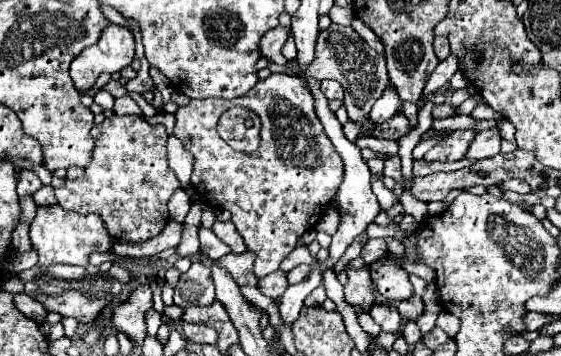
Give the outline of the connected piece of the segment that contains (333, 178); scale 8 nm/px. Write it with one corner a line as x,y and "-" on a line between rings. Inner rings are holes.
285,73
269,75
267,81
259,81
259,83
257,83
245,97
239,97
239,99
235,99
235,101
223,101
223,99
191,99
189,105
177,109
177,113
175,113
177,123
175,123
175,131
173,131
173,135
183,143
183,147
185,147
185,149
193,155
193,159
195,159
195,163
193,163
193,179
191,179
193,187
195,187
197,193
201,195
203,203
207,203
207,205
213,207
213,209
227,209
227,211
231,213
231,221
233,221
233,225
237,227
239,235
245,239
247,251
255,255
255,275
257,275
257,279
263,279
267,273
279,269
281,261
295,249
297,239
299,239
305,231
309,231
311,225
317,223
317,219
319,219
323,207
333,199
333,195
337,193
339,181
343,181
343,159
335,153
335,149
333,149
329,137
323,133
323,125
319,123
319,117
317,117
317,113
315,113
313,93
307,89
307,81
301,79
299,75
285,75
-
239,99
243,99
241,103
243,103
245,107
259,111
259,119
261,119
261,123
263,123
263,127
261,127
261,145
259,145
259,149
253,151
253,153
239,153
239,151
233,151
233,149
231,149
231,147
217,135
217,119
223,115
223,111
231,109
233,105
241,105

